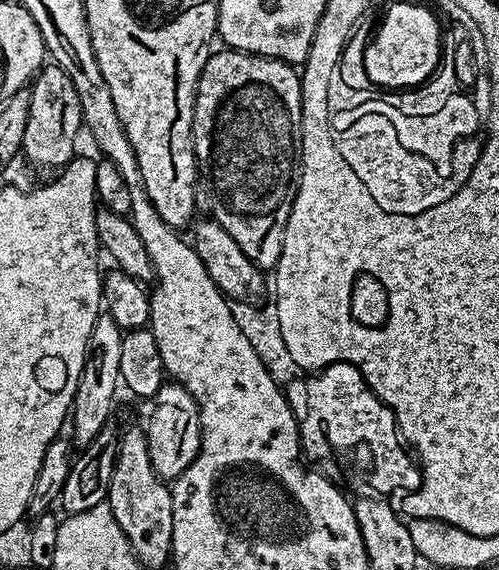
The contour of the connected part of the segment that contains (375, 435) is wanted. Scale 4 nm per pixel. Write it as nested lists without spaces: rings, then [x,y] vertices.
[[[332,363],[313,375],[302,387],[307,407],[299,420],[303,450],[324,459],[329,443],[341,465],[349,467],[362,482],[372,483],[373,492],[396,491],[399,487],[404,493],[416,490],[420,485],[419,466],[402,442],[394,413],[372,392],[364,374],[349,363]]]

